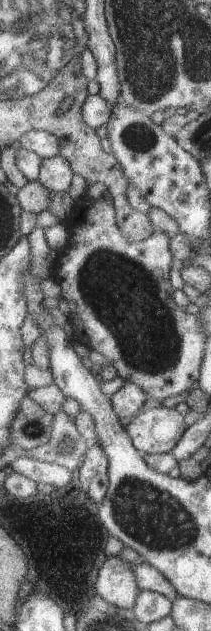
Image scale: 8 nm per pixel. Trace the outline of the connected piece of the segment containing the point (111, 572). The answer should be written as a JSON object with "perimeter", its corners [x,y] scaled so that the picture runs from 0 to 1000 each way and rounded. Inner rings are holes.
{"perimeter":[[[521,881],[455,921],[460,943],[564,965],[635,967],[664,937],[635,895]]]}

